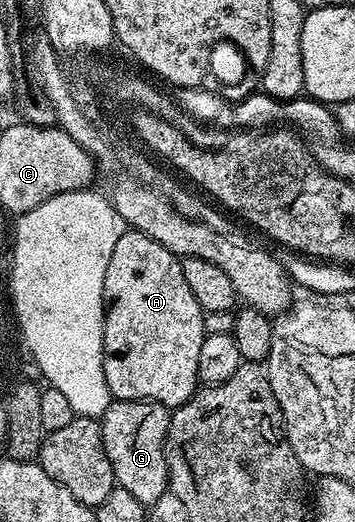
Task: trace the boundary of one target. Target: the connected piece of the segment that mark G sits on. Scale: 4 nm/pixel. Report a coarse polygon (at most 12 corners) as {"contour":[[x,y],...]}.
{"contour":[[115,399],[100,418],[115,485],[153,506],[170,487],[171,409]]}

